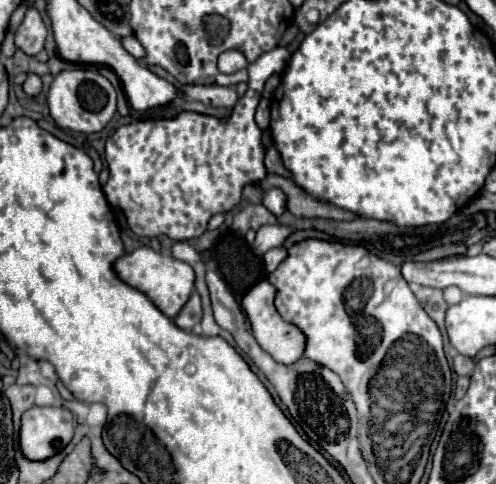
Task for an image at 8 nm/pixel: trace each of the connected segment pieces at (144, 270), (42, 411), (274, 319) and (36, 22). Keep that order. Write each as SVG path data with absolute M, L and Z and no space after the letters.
M141 246L135 252L121 256L115 262L115 272L129 286L145 292L155 302L155 306L169 318L175 318L181 312L181 308L185 306L185 302L189 300L189 296L195 288L195 272L189 264L185 264L173 256L163 256L147 246Z
M33 406L21 416L19 446L27 460L43 462L61 452L73 438L73 416L67 408Z
M263 280L263 282L255 284L255 286L247 292L247 296L243 298L241 306L243 306L243 310L245 310L245 314L247 314L249 322L251 322L253 336L255 336L255 340L259 342L259 346L261 346L275 362L279 362L279 364L293 364L293 362L297 362L297 360L303 356L307 338L305 338L305 334L303 334L295 324L289 324L289 322L285 322L285 320L279 316L279 312L277 312L277 308L275 308L275 296L277 296L277 288L275 288L271 282Z
M29 8L25 12L21 26L15 32L15 46L21 48L25 54L35 56L39 50L43 50L45 36L47 36L47 28L41 20L41 14L35 8Z

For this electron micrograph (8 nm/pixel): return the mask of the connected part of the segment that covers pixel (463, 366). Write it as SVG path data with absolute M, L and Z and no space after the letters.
M455 356L453 358L453 370L459 376L469 376L473 368L475 368L475 362L471 358L467 358L467 356Z

